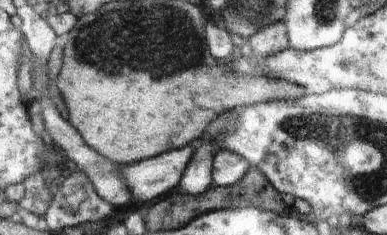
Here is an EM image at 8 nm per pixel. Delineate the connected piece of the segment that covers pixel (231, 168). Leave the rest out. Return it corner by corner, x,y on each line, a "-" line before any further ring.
219,150
212,159
213,184
220,187
236,184
246,174
248,162
230,150

